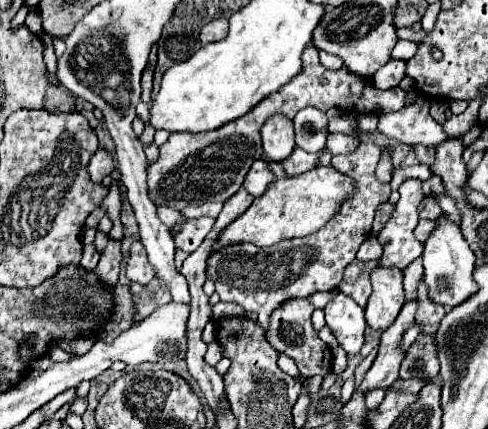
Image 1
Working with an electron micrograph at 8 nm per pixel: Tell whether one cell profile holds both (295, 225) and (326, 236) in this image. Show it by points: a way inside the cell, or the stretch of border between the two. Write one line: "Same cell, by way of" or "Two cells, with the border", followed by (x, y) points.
Two cells, with the border (263, 248), (276, 245), (279, 241), (306, 237), (316, 233), (337, 213), (341, 203), (344, 201)

